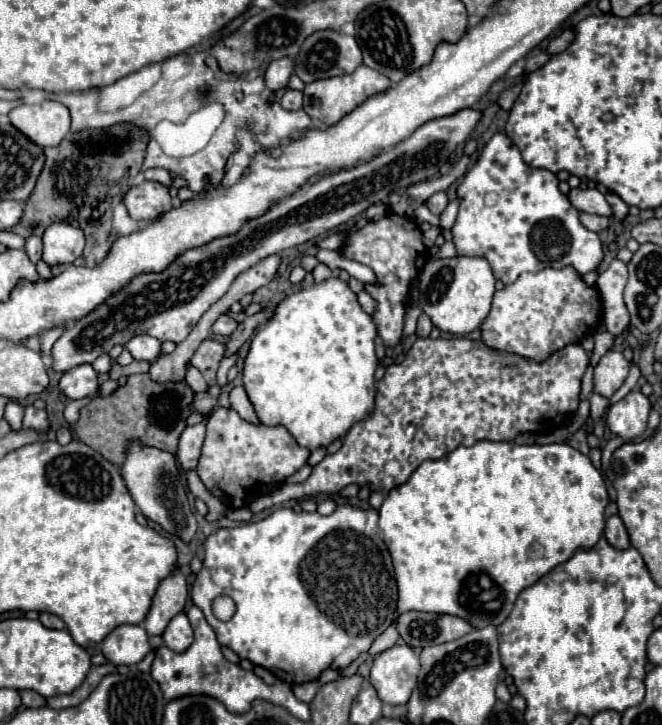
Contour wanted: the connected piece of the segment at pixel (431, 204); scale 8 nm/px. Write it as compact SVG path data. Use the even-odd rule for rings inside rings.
M436 192L436 194L432 194L432 196L426 200L428 210L430 210L432 214L436 214L436 216L442 214L442 210L446 208L446 204L448 204L448 196L446 196L446 192Z

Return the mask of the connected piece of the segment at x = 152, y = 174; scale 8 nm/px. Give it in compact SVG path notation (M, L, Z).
M150 168L144 172L144 176L146 176L146 180L158 180L164 186L172 186L172 178L170 178L168 170L164 170L164 168Z

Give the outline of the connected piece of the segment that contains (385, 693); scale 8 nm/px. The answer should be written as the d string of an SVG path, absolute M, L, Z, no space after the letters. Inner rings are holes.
M396 644L388 650L384 650L382 654L376 656L374 664L372 664L372 670L370 670L370 684L376 688L378 692L378 698L386 704L406 704L410 694L412 694L412 688L416 686L416 676L420 672L420 658L418 654L408 646L408 644Z

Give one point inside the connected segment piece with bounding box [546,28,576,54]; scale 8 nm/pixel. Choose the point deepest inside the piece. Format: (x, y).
(559, 43)

